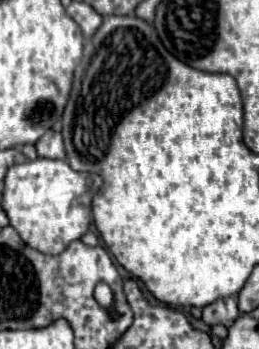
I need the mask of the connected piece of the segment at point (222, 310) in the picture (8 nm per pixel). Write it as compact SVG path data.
M236 297L216 299L214 303L210 303L202 309L202 321L206 325L216 325L216 323L230 325L238 315L240 315L240 311L238 311Z

